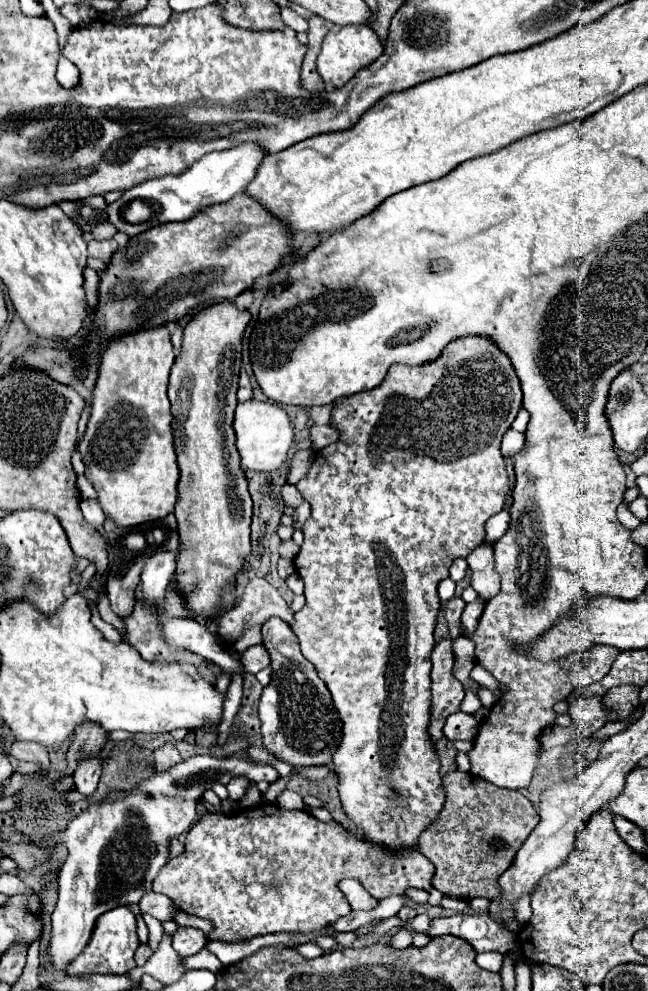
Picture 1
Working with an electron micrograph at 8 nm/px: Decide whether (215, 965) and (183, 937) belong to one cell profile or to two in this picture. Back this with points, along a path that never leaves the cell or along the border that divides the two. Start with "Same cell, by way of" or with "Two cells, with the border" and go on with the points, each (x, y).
Two cells, with the border (183, 958), (193, 956), (194, 954), (199, 954), (206, 947)

